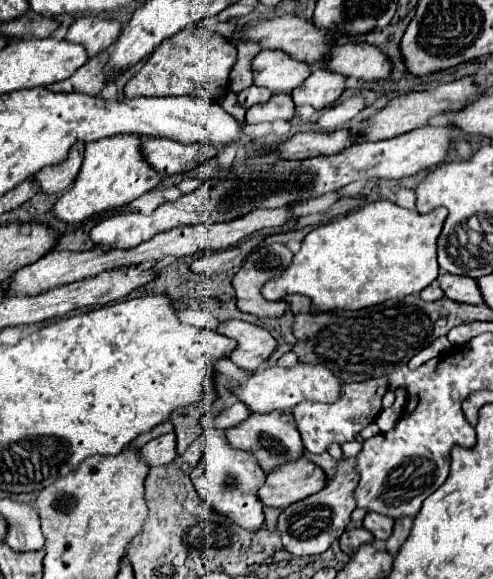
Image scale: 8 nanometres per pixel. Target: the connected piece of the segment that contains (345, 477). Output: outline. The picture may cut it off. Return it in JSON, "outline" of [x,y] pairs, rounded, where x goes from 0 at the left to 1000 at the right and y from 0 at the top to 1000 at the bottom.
{"outline":[[[720,791],[692,794],[680,822],[667,826],[659,846],[611,864],[611,867],[590,870],[570,884],[562,912],[570,919],[570,936],[574,936],[578,950],[586,950],[598,960],[655,957],[696,922],[700,908],[708,905],[708,891],[720,881],[716,846],[724,839],[728,822],[716,808],[720,808]]]}

